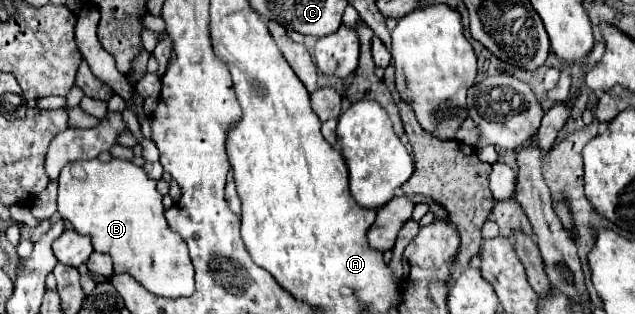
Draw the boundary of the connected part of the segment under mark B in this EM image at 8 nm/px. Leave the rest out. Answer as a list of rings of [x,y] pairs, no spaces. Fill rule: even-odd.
[[[128,159],[100,161],[72,161],[66,163],[58,181],[58,213],[72,223],[72,227],[84,235],[88,233],[94,251],[108,253],[114,261],[114,273],[128,273],[148,291],[160,297],[188,297],[194,293],[194,269],[188,255],[188,247],[180,235],[168,229],[164,219],[162,195],[156,191],[156,181],[150,181],[140,165]]]

